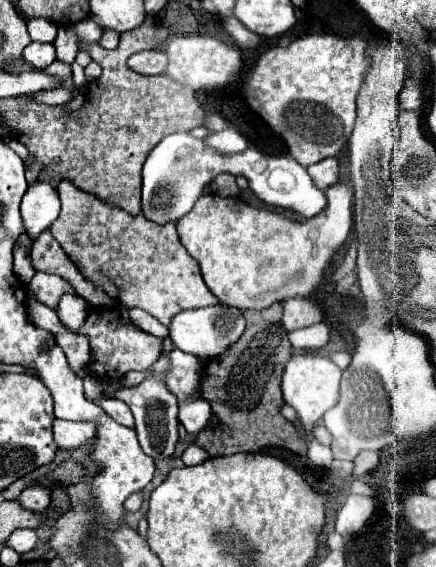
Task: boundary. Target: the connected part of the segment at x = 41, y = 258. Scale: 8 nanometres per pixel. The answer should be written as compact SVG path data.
M43 230L39 234L39 238L33 240L33 248L31 248L31 260L35 270L47 272L47 274L65 274L65 252L59 248L59 244L55 242L53 234L47 230Z

